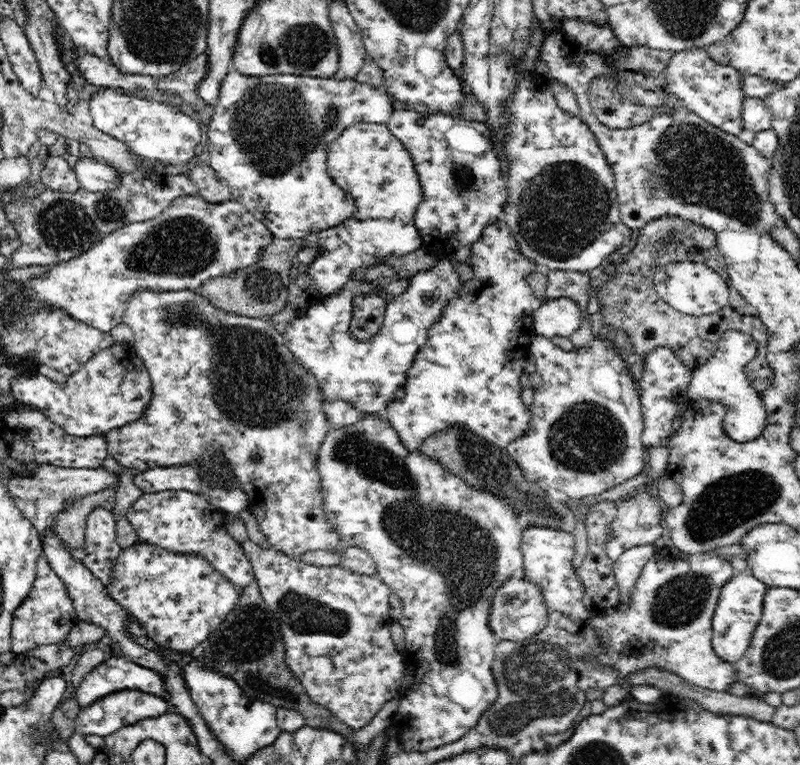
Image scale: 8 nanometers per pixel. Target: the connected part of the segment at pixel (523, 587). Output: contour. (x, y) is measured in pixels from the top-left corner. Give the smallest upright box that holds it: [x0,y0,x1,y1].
[489,574,549,642]

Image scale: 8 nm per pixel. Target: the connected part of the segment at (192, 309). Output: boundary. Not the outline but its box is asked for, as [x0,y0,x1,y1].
[104,288,345,559]

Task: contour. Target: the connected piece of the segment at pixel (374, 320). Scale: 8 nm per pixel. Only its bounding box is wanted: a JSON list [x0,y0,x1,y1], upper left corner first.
[349,294,387,340]

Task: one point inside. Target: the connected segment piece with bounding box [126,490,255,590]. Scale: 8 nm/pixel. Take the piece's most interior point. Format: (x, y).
(182, 522)

